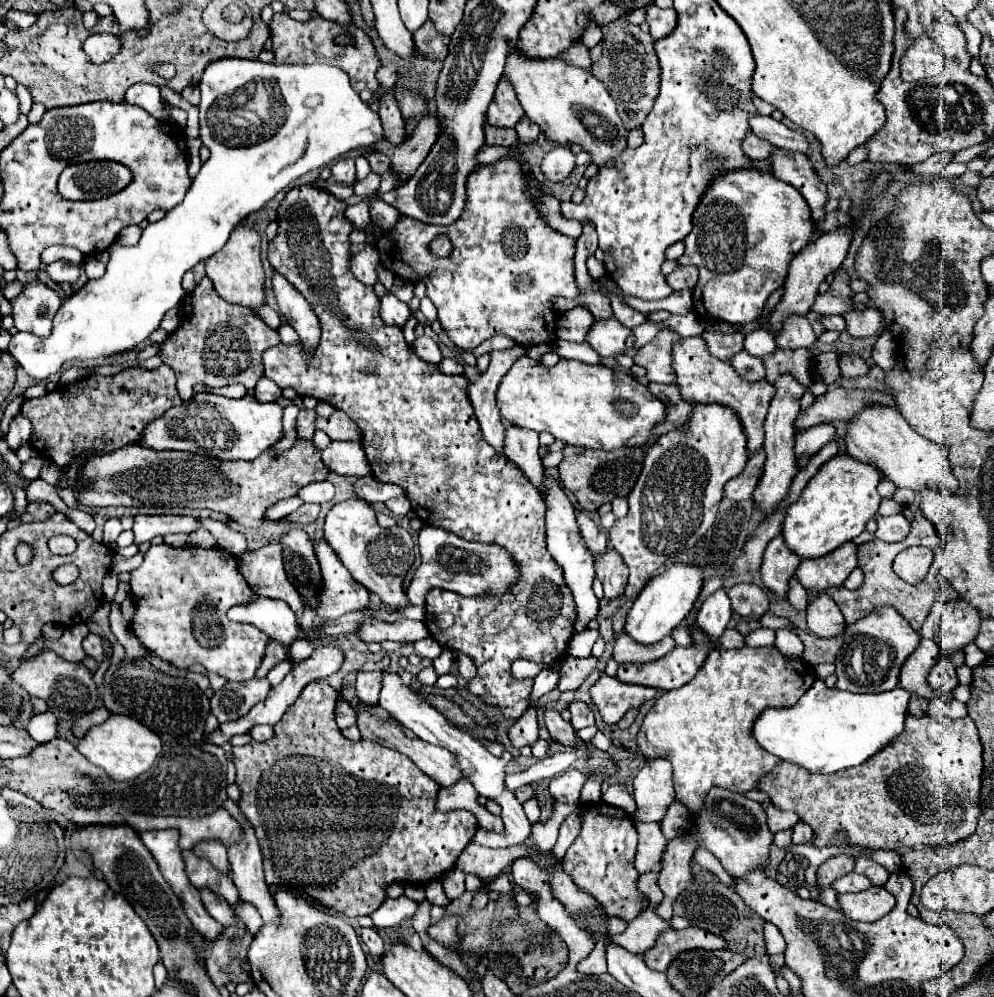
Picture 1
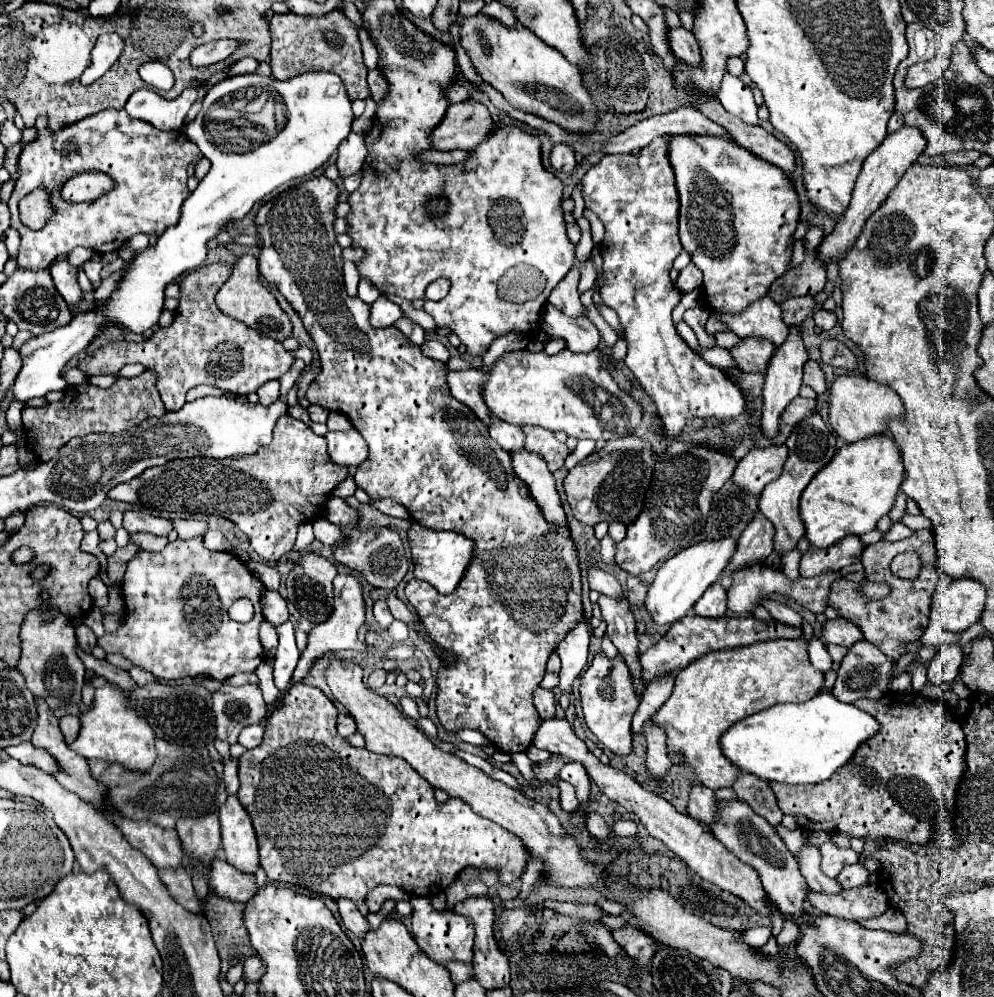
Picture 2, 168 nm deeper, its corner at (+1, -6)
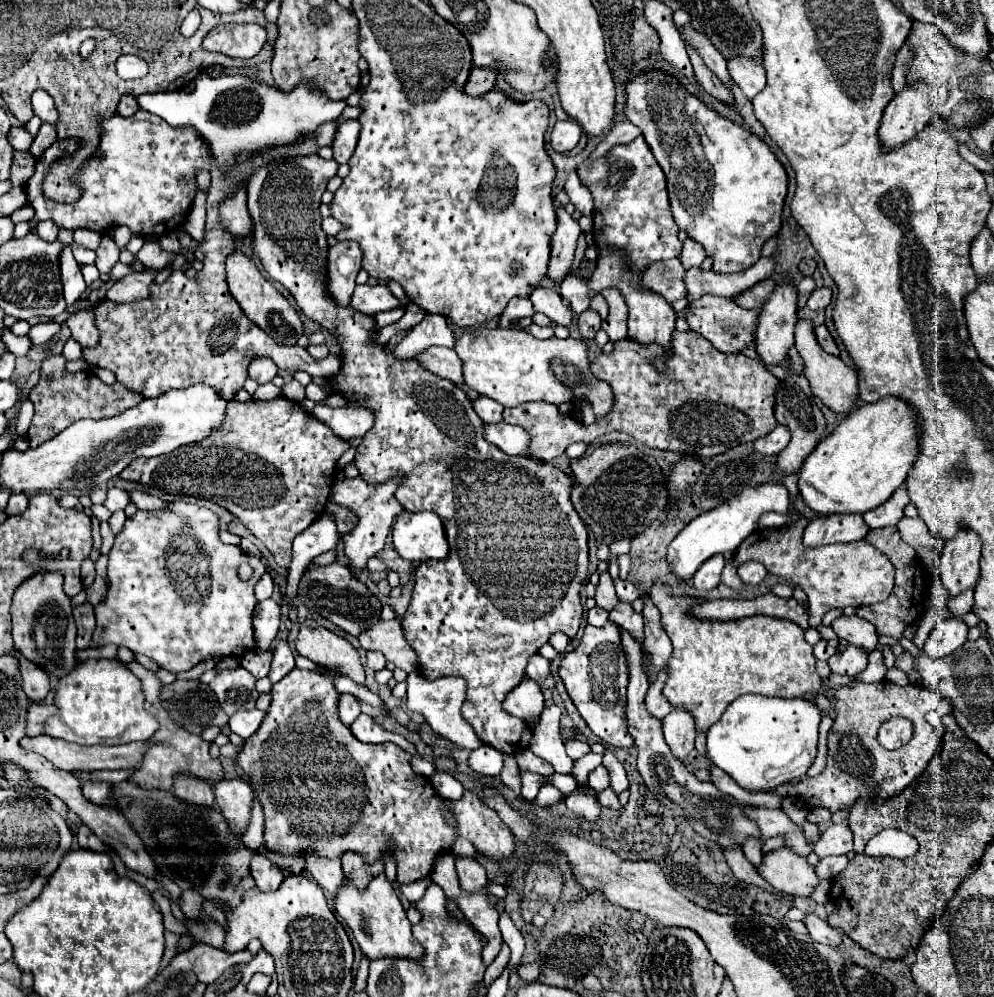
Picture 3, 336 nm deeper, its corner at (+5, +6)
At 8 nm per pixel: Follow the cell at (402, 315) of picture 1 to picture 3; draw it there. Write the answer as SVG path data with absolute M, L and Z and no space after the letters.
M362 284L362 286L356 286L356 290L352 294L352 308L362 314L374 316L378 312L386 312L396 306L400 306L400 302L382 284L376 284L376 286Z

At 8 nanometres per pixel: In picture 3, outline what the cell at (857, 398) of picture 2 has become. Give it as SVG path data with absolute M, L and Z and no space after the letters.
M800 320L796 324L796 350L798 354L802 356L804 364L806 364L806 370L804 370L804 376L808 378L810 382L810 388L812 388L812 394L816 398L820 398L820 402L824 406L828 406L830 410L834 410L836 414L850 414L852 410L858 408L860 404L860 390L858 390L858 370L856 368L850 368L846 366L838 356L832 356L828 352L824 352L816 338L814 338L814 328L810 324L810 320Z

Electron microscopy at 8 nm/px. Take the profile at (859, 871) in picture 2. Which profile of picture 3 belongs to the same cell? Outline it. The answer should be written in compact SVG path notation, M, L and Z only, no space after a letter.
M828 856L828 858L822 858L816 866L816 872L818 872L818 878L820 878L820 888L816 888L814 892L828 892L830 890L830 884L826 882L826 878L830 876L836 876L840 874L844 868L848 866L848 858L846 856Z

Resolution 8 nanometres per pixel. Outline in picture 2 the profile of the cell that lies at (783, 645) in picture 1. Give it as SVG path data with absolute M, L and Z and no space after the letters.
M764 598L764 600L762 600L762 606L772 614L774 620L778 620L778 622L782 622L782 624L798 626L798 628L802 626L802 616L800 616L798 612L794 612L792 608L788 608L788 606L772 600L772 598Z

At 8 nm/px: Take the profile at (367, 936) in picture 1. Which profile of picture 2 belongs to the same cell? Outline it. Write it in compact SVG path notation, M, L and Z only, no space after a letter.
M338 898L336 904L338 904L338 912L340 912L340 918L342 918L342 924L344 924L350 932L354 932L358 938L364 936L364 932L370 928L370 924L368 924L368 920L360 914L358 906L356 906L352 900L348 900L348 898Z

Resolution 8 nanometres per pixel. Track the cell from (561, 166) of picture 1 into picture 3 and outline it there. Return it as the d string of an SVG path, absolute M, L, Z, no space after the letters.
M572 120L570 122L556 122L556 126L552 130L550 144L556 152L566 154L578 144L580 136L582 136L582 128L576 122L572 122Z

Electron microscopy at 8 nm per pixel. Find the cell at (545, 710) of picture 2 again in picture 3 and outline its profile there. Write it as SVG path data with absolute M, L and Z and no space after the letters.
M540 654L532 656L532 660L528 662L528 668L526 668L526 678L530 678L530 680L540 684L548 676L550 676L550 662L546 658L542 658Z

